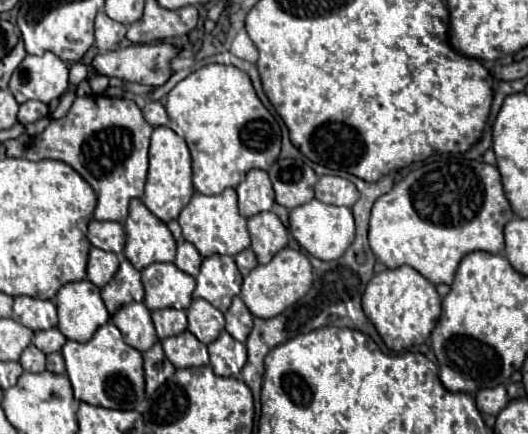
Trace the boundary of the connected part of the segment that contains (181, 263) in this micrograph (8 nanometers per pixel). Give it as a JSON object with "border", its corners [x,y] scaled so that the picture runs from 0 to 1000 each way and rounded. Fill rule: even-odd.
{"border":[[[339,558],[335,562],[335,594],[331,594],[331,613],[362,636],[373,636],[377,618],[381,618],[381,585],[366,571],[366,562],[358,558]]]}

